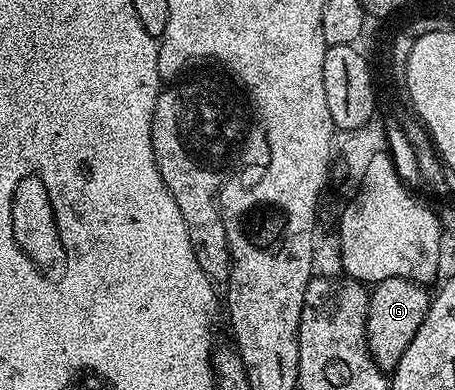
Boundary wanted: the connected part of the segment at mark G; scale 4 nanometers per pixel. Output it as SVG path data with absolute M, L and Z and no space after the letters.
M391 274L378 284L373 284L370 291L370 304L366 314L366 348L374 358L374 363L383 373L392 373L404 357L404 349L412 345L416 329L424 325L424 317L430 308L431 292L421 283L413 283Z

